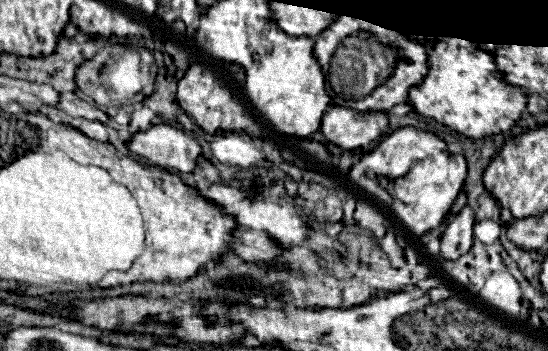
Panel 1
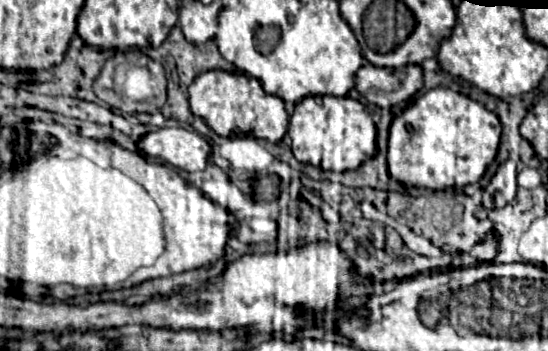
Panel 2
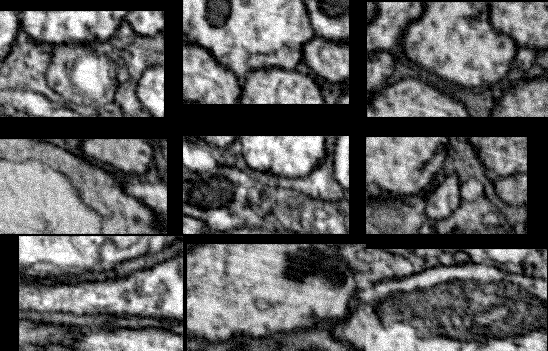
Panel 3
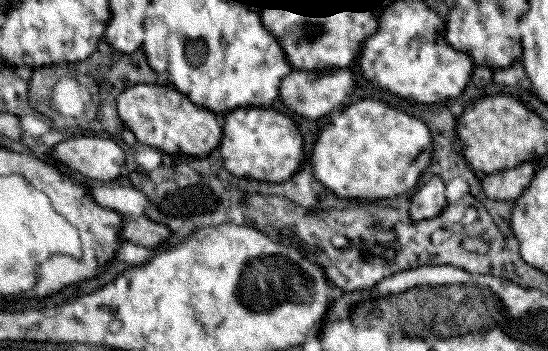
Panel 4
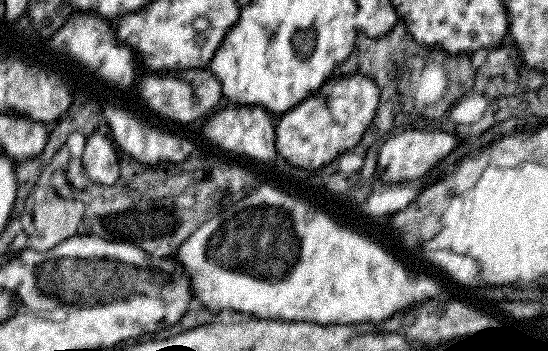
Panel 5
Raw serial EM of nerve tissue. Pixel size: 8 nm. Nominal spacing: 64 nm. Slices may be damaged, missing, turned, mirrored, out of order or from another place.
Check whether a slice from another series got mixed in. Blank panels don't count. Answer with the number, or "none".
none

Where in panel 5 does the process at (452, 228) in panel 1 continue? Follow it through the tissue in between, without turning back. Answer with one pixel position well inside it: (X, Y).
(100, 162)

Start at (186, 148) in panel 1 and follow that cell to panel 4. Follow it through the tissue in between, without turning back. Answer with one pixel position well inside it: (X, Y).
(95, 158)

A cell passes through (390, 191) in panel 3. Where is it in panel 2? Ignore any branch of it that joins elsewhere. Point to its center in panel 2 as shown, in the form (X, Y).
(443, 139)

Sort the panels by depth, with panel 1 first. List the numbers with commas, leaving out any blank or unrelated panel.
1, 2, 3, 4, 5

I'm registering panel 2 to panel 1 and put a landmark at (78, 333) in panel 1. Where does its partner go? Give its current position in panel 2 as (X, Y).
(113, 333)

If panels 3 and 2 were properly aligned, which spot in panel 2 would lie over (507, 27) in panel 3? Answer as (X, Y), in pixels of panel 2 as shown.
(538, 38)

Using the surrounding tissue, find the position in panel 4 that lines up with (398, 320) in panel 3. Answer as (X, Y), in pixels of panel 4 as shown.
(368, 324)

